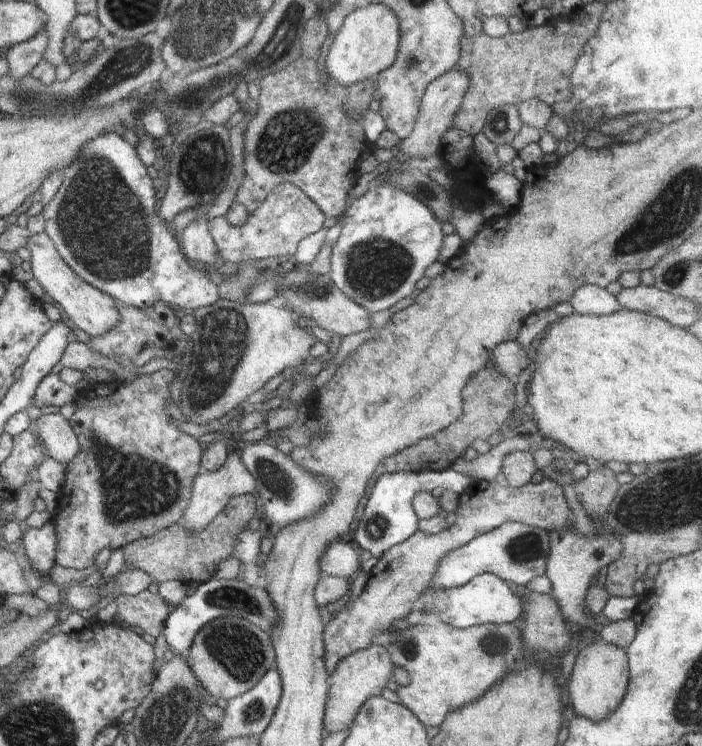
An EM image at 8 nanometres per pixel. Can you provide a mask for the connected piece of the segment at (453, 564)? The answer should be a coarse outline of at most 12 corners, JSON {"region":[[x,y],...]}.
{"region":[[509,521],[446,554],[430,590],[484,573],[526,588],[546,572],[548,531]]}

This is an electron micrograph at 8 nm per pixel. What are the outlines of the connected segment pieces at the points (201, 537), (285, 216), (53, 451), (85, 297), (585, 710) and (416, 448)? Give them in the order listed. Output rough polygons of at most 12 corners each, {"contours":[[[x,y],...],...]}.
{"contours":[[[256,494],[232,496],[200,532],[177,524],[124,546],[156,583],[210,581],[234,556]],[[286,183],[242,228],[208,220],[222,261],[292,258],[319,232],[317,201]],[[57,409],[35,412],[37,432],[54,460],[70,464],[76,432]],[[45,232],[28,265],[47,299],[92,338],[118,328],[120,304],[82,282]],[[599,639],[580,650],[569,711],[606,720],[626,695],[626,650]],[[476,372],[462,415],[445,430],[383,459],[382,474],[442,471],[474,440],[493,442],[514,406],[515,385]]]}

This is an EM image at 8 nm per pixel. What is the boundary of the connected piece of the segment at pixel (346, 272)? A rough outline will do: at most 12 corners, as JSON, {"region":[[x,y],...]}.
{"region":[[398,186],[345,212],[328,276],[372,316],[415,295],[449,229]]}

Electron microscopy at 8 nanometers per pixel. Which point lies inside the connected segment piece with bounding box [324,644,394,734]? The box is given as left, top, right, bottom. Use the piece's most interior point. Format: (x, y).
(365, 673)

